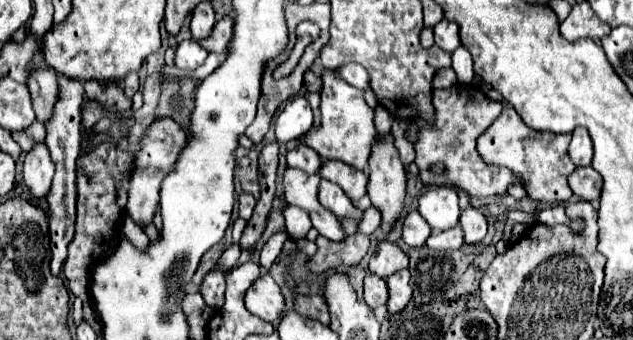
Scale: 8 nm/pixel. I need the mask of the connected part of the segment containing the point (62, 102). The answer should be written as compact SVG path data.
M59 75L59 99L53 107L53 113L49 121L45 121L47 137L45 145L51 151L51 159L55 163L55 177L51 185L51 193L47 197L49 201L49 231L51 231L51 273L59 275L65 257L67 257L67 245L73 239L75 233L75 161L79 157L79 145L81 145L81 105L83 105L83 83L75 83L75 79L67 79L65 75Z

